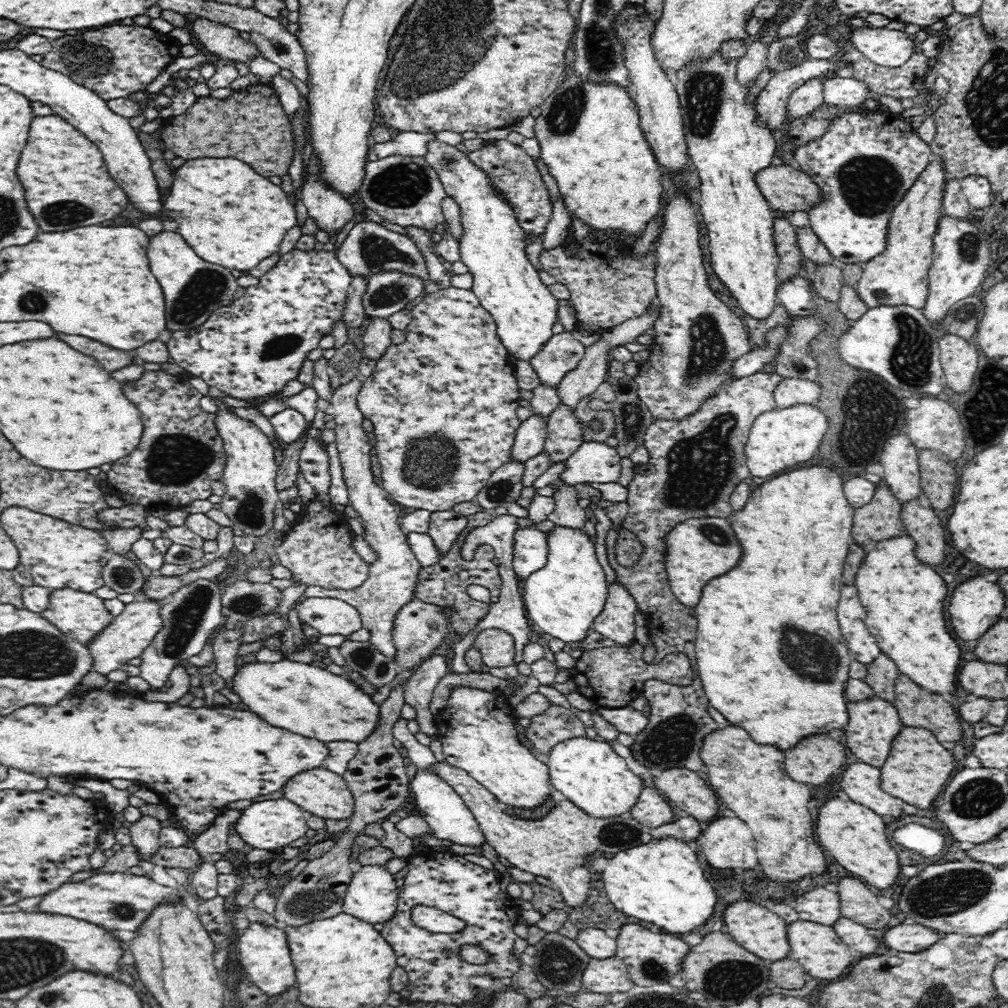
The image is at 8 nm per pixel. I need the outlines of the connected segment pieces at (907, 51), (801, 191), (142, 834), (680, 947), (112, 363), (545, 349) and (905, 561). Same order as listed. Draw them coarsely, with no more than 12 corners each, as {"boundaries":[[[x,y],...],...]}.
{"boundaries":[[[853,29],[852,46],[880,66],[902,66],[916,52],[906,30]],[[784,164],[755,181],[772,210],[807,212],[823,200],[809,174]],[[143,814],[130,826],[142,861],[161,846],[158,819]],[[623,925],[615,955],[638,986],[668,982],[691,948],[680,935]],[[84,336],[62,338],[94,356],[106,372],[134,364],[132,352],[114,350]],[[569,331],[529,360],[540,384],[558,388],[585,355]],[[907,533],[866,550],[854,585],[899,673],[955,694],[946,582]]]}

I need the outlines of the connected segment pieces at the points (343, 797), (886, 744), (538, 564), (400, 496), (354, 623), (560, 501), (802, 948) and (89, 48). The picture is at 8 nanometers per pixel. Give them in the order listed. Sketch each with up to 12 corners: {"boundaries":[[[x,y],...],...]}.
{"boundaries":[[[323,766],[292,776],[284,798],[324,820],[348,820],[353,794]],[[847,702],[846,746],[882,768],[903,728],[892,702]],[[532,527],[514,532],[512,568],[527,579],[544,568],[547,534]],[[471,289],[412,310],[357,402],[431,513],[511,460],[514,363]],[[306,596],[300,623],[347,638],[363,627],[358,610],[337,598]],[[561,480],[550,484],[554,512],[547,516],[555,526],[583,528],[585,509],[575,486]],[[787,924],[788,957],[812,978],[842,979],[855,953],[833,926]],[[120,23],[54,39],[41,62],[126,98],[180,56],[180,42]]]}

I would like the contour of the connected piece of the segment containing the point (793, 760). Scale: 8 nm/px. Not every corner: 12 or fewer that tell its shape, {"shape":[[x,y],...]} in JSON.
{"shape":[[812,734],[785,752],[785,772],[810,786],[845,765],[846,748]]}

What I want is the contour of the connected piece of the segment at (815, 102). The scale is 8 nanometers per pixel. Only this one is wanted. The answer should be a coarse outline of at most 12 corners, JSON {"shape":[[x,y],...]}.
{"shape":[[823,81],[803,82],[788,98],[786,114],[798,120],[824,103]]}

